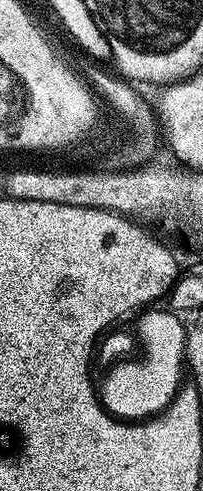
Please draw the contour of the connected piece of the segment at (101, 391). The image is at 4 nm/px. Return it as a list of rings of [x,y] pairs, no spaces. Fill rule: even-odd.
[[[149,308],[145,311],[142,311],[138,316],[140,316],[137,326],[135,330],[133,329],[135,340],[138,346],[138,349],[141,348],[141,360],[137,361],[135,365],[131,366],[130,359],[123,359],[120,361],[120,364],[112,365],[110,368],[112,368],[103,378],[101,384],[98,383],[97,386],[97,393],[98,393],[98,399],[101,401],[102,408],[106,412],[108,412],[110,415],[115,416],[117,419],[124,419],[124,420],[142,420],[142,419],[148,419],[150,416],[158,414],[158,412],[161,412],[162,409],[167,407],[170,403],[170,401],[173,400],[174,394],[177,392],[178,388],[181,385],[182,378],[181,377],[181,368],[183,372],[183,367],[185,364],[184,359],[184,352],[185,352],[185,325],[184,321],[178,316],[178,318],[171,312],[167,312],[165,310],[159,310],[160,308]]]

